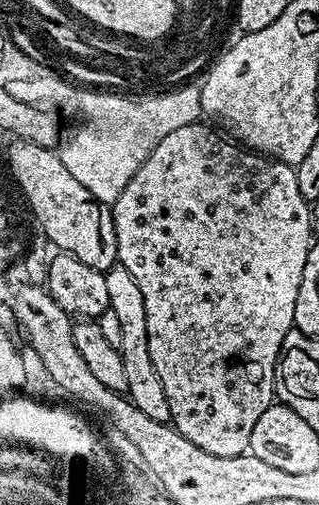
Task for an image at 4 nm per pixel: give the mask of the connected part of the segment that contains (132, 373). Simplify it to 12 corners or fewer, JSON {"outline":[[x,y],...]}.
{"outline":[[127,269],[104,272],[127,398],[169,423],[167,393],[151,365],[143,293]]}

